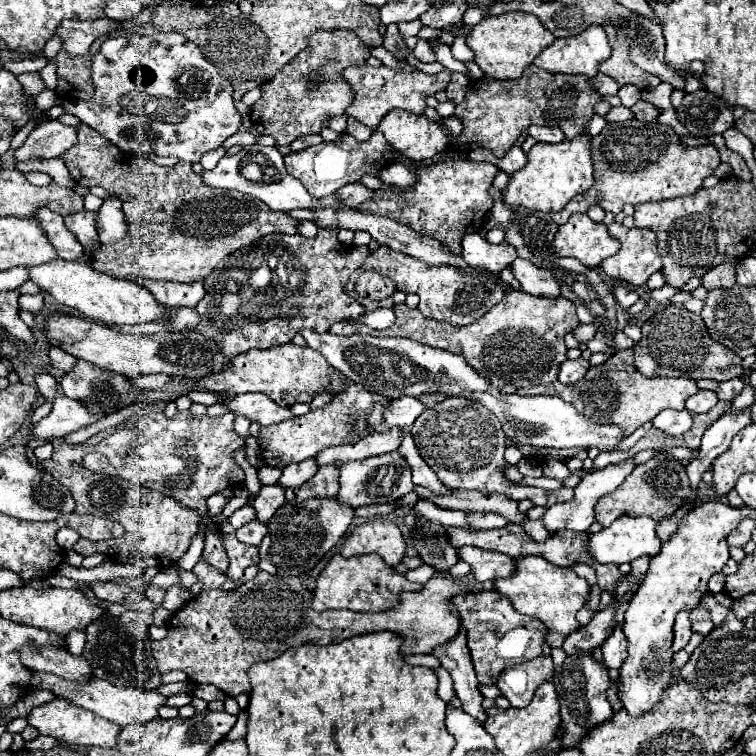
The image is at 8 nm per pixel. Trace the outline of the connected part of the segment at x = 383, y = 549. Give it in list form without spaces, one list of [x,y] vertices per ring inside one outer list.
[[[378,517],[352,529],[344,539],[344,543],[340,545],[340,555],[354,557],[354,555],[378,553],[382,555],[386,565],[394,567],[402,561],[404,549],[406,543],[400,529],[392,521]]]

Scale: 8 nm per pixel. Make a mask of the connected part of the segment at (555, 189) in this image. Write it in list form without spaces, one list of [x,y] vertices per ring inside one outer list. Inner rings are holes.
[[[578,135],[572,141],[562,141],[556,145],[550,143],[536,143],[528,153],[528,163],[520,173],[514,173],[508,181],[508,187],[502,195],[502,201],[506,205],[520,205],[534,211],[546,211],[556,213],[562,211],[562,207],[576,195],[588,191],[594,183],[594,167],[592,167],[592,155],[590,155],[590,137]]]

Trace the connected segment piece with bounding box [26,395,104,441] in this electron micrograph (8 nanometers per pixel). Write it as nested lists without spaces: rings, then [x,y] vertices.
[[[56,397],[52,401],[52,411],[48,417],[44,417],[34,429],[30,429],[30,433],[26,435],[26,441],[40,437],[44,441],[52,439],[52,437],[64,437],[72,431],[78,431],[98,419],[102,419],[104,415],[92,415],[92,411],[88,411],[88,407],[84,407],[84,403],[68,399],[68,397]]]

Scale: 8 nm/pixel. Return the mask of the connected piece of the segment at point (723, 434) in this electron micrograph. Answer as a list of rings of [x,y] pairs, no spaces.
[[[744,407],[744,409],[734,411],[734,413],[724,413],[710,429],[706,429],[706,433],[702,437],[700,457],[686,465],[686,473],[692,481],[692,487],[698,487],[702,473],[712,465],[712,461],[718,455],[722,455],[730,447],[732,437],[750,423],[752,423],[750,411],[748,411],[748,407]]]

